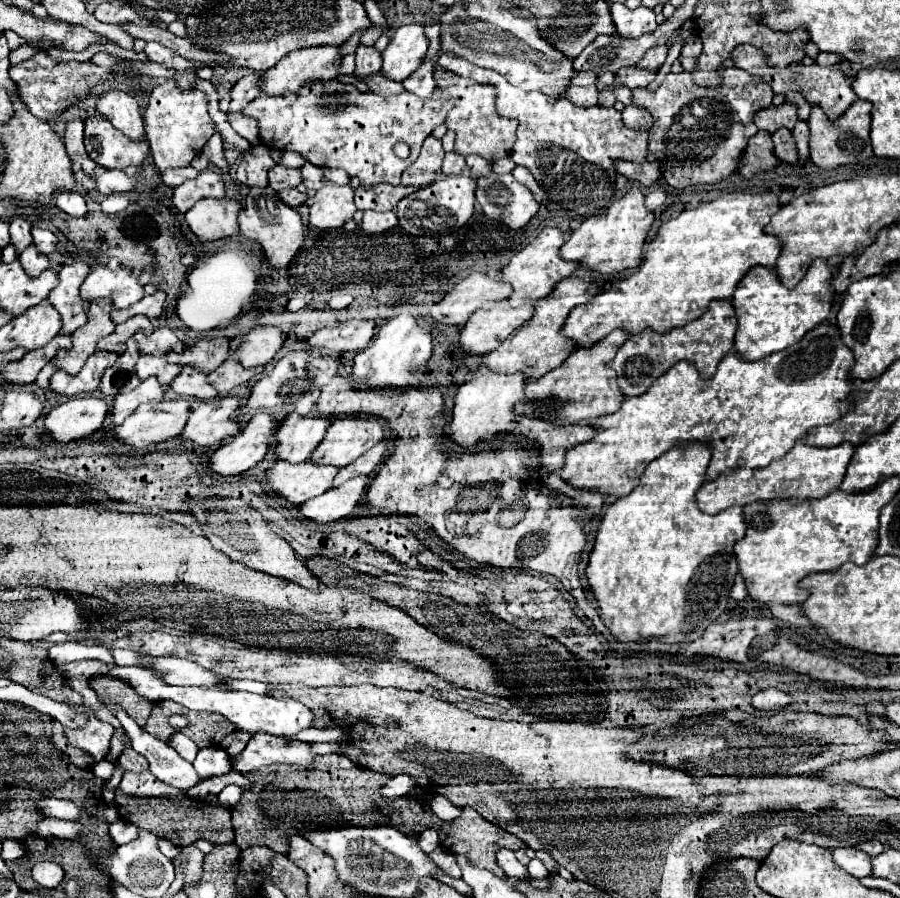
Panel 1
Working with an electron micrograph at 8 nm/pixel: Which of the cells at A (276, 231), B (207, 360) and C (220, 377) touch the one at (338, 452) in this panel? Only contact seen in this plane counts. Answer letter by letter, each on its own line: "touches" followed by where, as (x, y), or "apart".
A: apart
B: apart
C: apart

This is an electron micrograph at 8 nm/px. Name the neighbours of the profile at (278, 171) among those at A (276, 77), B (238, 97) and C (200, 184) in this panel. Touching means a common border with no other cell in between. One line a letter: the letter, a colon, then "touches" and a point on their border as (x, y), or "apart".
A: apart
B: apart
C: apart

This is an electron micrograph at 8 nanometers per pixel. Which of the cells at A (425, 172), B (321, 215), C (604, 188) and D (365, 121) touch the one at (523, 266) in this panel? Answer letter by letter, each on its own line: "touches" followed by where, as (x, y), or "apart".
A: apart
B: apart
C: apart
D: apart

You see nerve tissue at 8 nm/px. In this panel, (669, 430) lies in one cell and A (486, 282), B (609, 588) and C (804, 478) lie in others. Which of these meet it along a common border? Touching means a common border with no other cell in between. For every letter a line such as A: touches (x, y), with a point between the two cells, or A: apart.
A: apart
B: touches (663, 454)
C: touches (755, 468)

